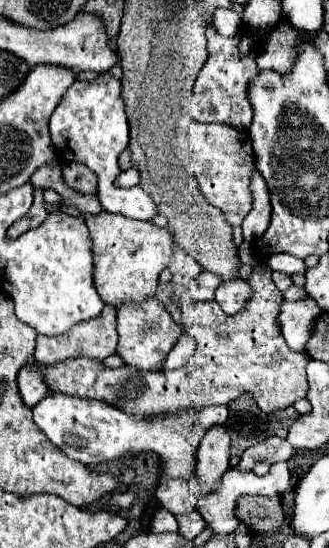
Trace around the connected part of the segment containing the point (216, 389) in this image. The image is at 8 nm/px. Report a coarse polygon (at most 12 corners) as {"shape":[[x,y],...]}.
{"shape":[[253,268],[239,314],[181,298],[197,342],[177,370],[37,364],[49,392],[137,418],[307,396],[303,352],[279,330],[281,290]]}

